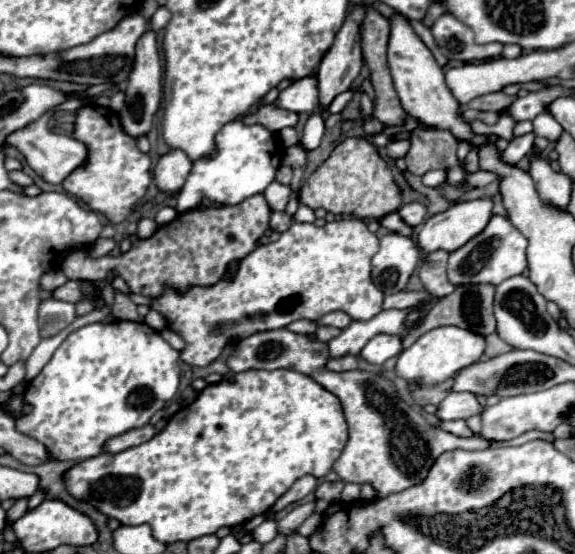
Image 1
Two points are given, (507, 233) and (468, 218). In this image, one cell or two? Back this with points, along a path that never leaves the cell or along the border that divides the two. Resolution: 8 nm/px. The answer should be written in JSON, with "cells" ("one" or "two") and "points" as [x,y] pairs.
{"cells":"two","points":[[450,253],[457,250],[457,248],[461,248],[473,236],[477,236],[479,232],[482,232],[494,214]]}

